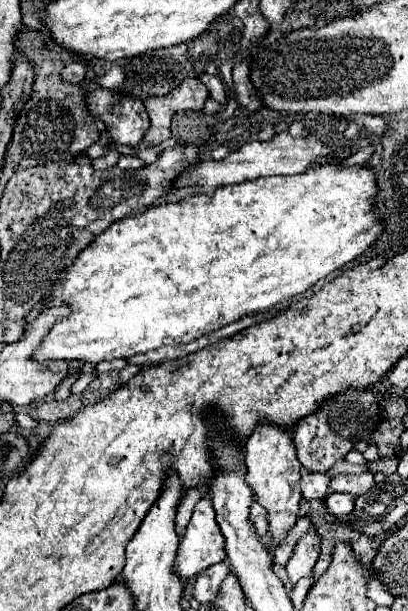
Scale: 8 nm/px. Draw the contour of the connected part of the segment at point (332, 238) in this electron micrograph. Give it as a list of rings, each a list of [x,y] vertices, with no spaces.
[[[318,157],[310,169],[298,175],[278,175],[278,177],[258,177],[254,181],[244,181],[238,185],[226,185],[216,189],[212,195],[194,195],[190,199],[178,201],[178,203],[168,203],[160,207],[150,207],[144,213],[138,213],[128,219],[114,221],[104,233],[100,233],[78,257],[76,261],[68,267],[66,279],[52,287],[50,291],[50,303],[60,305],[62,301],[72,305],[72,313],[58,321],[50,333],[44,337],[42,345],[34,351],[34,359],[44,361],[44,359],[80,359],[80,361],[112,361],[112,359],[128,359],[138,353],[146,353],[150,349],[158,349],[162,345],[184,345],[190,343],[202,335],[208,335],[248,313],[260,313],[266,311],[286,299],[292,299],[294,295],[300,295],[308,291],[312,285],[316,285],[320,279],[328,277],[336,269],[344,267],[358,255],[362,255],[372,241],[382,233],[384,223],[380,213],[374,209],[378,193],[378,175],[374,169],[368,165],[344,165],[342,161],[330,161],[330,157]]]

